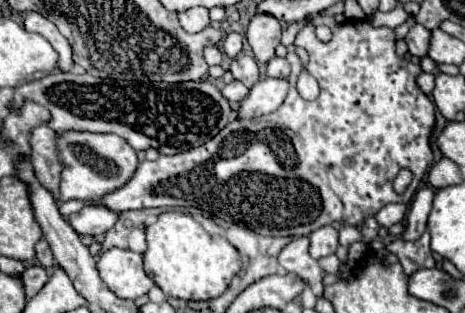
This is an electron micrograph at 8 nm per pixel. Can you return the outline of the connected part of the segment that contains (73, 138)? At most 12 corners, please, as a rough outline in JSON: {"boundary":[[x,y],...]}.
{"boundary":[[62,132],[60,200],[122,188],[138,154],[116,134]]}

